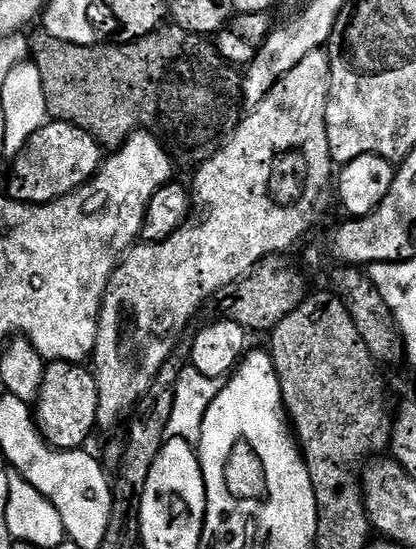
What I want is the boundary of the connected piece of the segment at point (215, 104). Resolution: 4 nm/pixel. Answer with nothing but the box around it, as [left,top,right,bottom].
[29,24,244,168]

